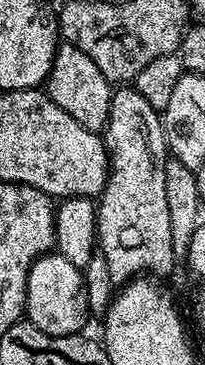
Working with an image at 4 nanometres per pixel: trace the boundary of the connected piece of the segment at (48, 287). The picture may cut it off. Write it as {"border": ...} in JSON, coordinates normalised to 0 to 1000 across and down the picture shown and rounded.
{"border":[[[254,688],[185,704],[132,740],[132,844],[122,868],[263,923],[361,923],[410,910],[405,888],[434,871],[424,789],[405,773],[405,737]]]}

